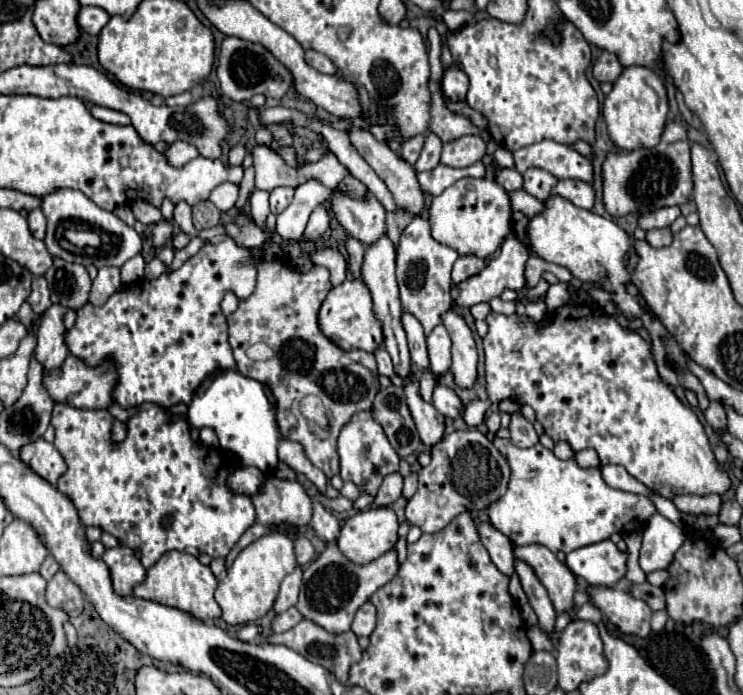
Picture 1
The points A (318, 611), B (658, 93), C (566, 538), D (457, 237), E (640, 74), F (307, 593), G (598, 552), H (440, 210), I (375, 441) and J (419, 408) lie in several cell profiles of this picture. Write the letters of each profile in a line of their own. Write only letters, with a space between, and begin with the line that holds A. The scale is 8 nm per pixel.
A F
B E
C
D H
G
I
J

